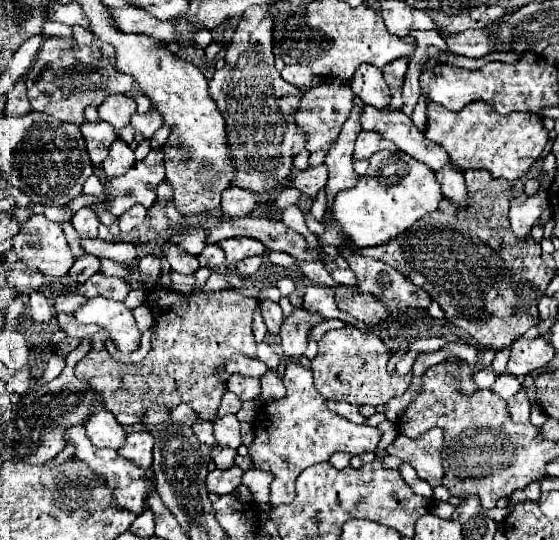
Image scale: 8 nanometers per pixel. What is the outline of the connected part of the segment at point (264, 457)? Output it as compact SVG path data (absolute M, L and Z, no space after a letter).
M296 361L286 365L282 375L286 397L268 401L254 421L254 443L248 449L254 467L270 471L274 481L270 485L270 505L286 505L294 501L294 481L302 469L308 465L328 461L334 451L348 451L350 455L360 455L364 451L374 451L382 439L382 431L370 425L356 425L326 407L326 399L314 389L312 371Z

